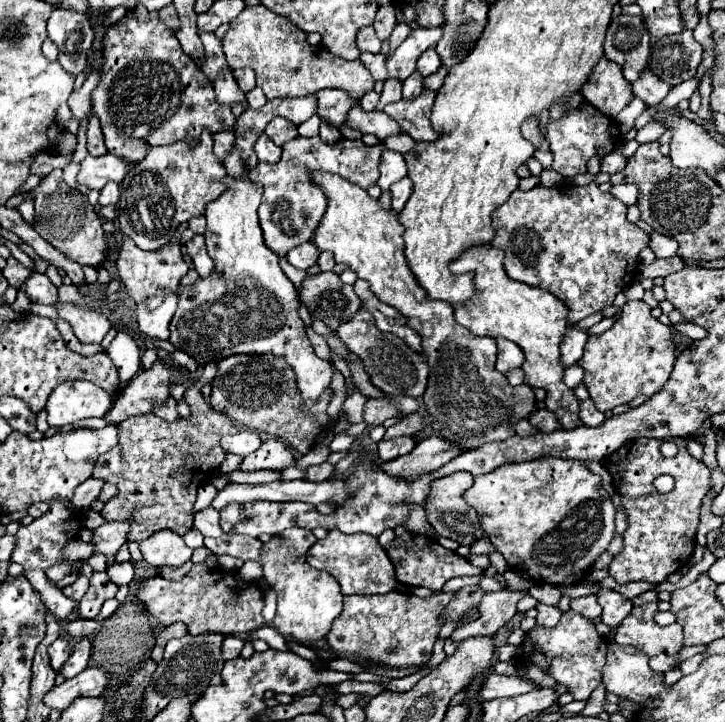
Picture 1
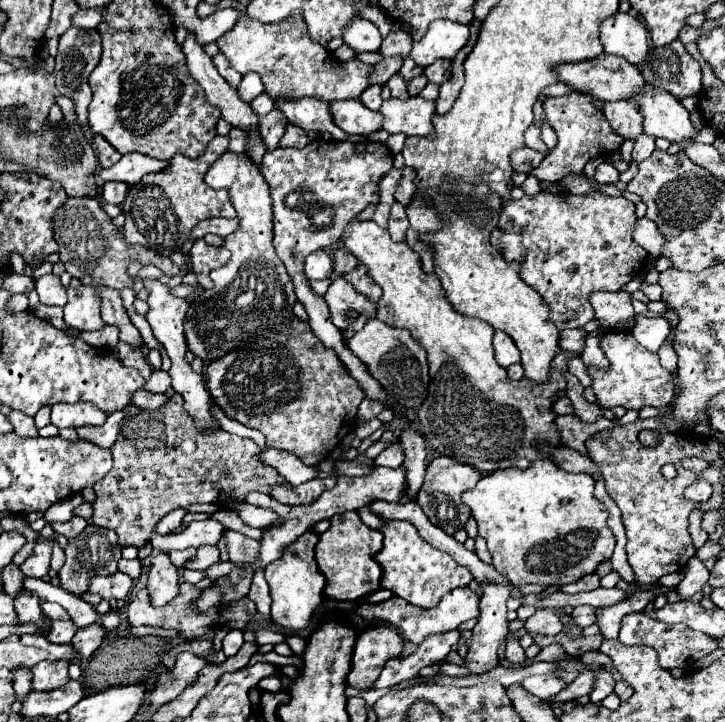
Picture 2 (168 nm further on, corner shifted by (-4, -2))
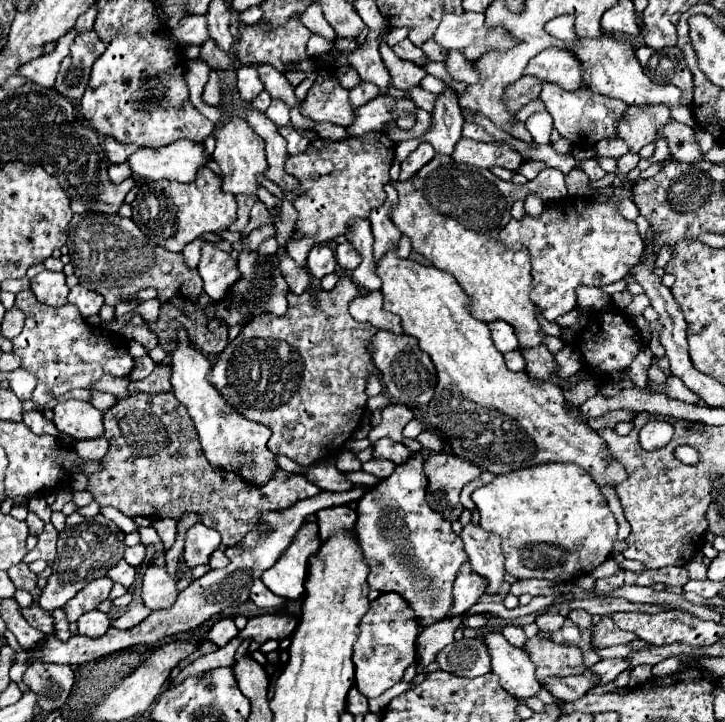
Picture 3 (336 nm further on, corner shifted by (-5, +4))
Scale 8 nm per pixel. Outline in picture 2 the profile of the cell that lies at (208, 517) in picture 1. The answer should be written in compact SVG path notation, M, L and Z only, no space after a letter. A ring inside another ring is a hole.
M217 519L191 521L181 533L169 533L151 537L151 545L157 551L173 551L173 549L189 549L199 545L215 545L223 535L225 527Z

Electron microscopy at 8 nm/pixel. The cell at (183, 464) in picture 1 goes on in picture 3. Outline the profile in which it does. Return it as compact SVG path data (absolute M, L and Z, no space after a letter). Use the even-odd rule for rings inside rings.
M138 393L136 397L126 397L116 401L116 405L104 413L104 429L106 429L104 437L108 439L110 447L100 463L102 469L98 473L88 475L88 485L86 485L86 491L94 495L94 501L100 507L112 505L128 517L134 515L150 519L170 517L174 521L180 521L184 513L196 513L202 523L206 523L210 529L216 529L222 535L226 547L238 547L240 541L250 531L258 533L270 531L268 525L262 523L264 511L282 511L292 507L296 501L320 493L320 487L310 483L304 475L294 475L282 469L264 487L254 487L254 485L248 487L248 483L238 475L212 469L212 465L208 465L200 449L200 441L196 437L192 419L188 417L184 405L176 399L174 393L162 393L160 397L148 397L146 393Z

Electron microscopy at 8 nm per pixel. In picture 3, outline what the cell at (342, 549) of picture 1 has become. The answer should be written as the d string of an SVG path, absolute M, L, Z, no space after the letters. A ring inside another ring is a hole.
M346 505L322 509L320 513L316 513L316 517L318 517L322 541L326 541L330 535L334 535L336 529L354 529L354 523L356 523L356 513Z

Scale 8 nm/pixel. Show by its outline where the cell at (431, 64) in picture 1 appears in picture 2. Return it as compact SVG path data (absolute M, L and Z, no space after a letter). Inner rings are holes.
M437 59L435 63L431 63L427 69L425 69L425 75L431 83L443 83L443 79L447 79L447 63L449 59Z

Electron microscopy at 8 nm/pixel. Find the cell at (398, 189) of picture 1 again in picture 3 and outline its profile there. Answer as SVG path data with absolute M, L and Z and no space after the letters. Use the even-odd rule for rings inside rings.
M420 143L404 161L402 161L402 171L400 171L400 181L406 181L414 173L418 173L432 157L436 155L434 147L430 143Z

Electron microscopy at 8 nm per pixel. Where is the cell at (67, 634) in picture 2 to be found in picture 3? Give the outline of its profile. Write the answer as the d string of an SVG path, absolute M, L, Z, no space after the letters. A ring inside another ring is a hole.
M32 603L30 607L20 607L22 617L36 629L40 629L42 633L52 635L52 615L44 613L36 603Z

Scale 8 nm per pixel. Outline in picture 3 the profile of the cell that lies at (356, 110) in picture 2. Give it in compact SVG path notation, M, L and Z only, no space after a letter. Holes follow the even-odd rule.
M332 73L316 77L302 105L302 115L316 123L334 123L348 127L354 117L354 107L348 105L348 91Z

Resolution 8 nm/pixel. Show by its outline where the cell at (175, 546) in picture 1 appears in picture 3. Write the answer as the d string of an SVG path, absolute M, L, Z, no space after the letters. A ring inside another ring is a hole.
M150 565L142 581L142 601L150 611L168 609L178 597L176 579L168 575L166 567Z

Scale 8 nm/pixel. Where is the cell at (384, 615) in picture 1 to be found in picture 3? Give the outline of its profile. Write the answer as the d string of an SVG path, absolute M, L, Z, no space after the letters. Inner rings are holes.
M466 561L460 567L456 581L454 581L454 605L452 605L448 617L456 617L456 615L468 611L478 601L478 597L486 591L486 587L488 587L488 581L484 581L484 577L474 573Z

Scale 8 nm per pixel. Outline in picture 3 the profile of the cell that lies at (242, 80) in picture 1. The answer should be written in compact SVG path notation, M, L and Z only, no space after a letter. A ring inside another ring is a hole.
M240 67L236 71L236 75L238 75L236 91L238 91L240 99L246 101L246 103L250 103L264 89L262 87L262 81L260 81L260 77L258 77L258 73L256 73L254 67Z

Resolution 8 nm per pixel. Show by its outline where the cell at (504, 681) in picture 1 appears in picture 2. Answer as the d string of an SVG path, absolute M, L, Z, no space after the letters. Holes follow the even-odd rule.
M541 675L541 677L527 677L521 685L527 693L539 699L547 699L547 695L557 695L559 689L563 689L567 683L555 675Z

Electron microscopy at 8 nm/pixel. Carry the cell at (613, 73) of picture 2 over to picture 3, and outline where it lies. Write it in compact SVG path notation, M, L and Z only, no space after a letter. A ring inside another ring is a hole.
M548 47L536 57L532 57L524 69L524 75L534 75L540 81L550 81L560 85L562 89L578 89L582 81L580 63L560 47Z

